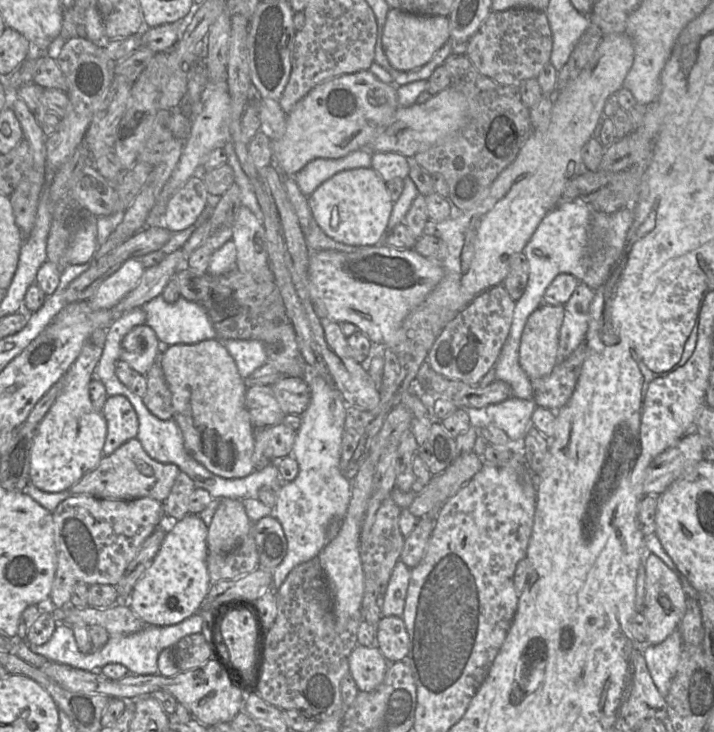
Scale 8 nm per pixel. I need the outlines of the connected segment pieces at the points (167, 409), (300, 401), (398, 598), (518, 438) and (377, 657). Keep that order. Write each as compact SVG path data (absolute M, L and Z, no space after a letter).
M160 360L146 374L147 391L142 398L148 410L160 420L173 418L172 395L166 383Z
M282 377L272 389L285 414L302 415L310 403L310 387L303 378Z
M399 560L393 569L385 593L380 594L376 600L382 616L402 617L410 577L411 569Z
M511 397L498 404L491 404L481 413L484 426L492 423L502 429L513 444L520 444L533 426L531 417L537 404L533 398Z
M357 644L350 654L349 672L358 690L367 692L381 684L389 664L376 645L366 647Z

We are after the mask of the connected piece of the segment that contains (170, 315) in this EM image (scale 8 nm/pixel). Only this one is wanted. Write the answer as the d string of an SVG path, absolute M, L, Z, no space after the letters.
M158 295L141 308L146 314L145 324L154 330L162 346L217 339L205 309L182 296L176 302L168 303Z

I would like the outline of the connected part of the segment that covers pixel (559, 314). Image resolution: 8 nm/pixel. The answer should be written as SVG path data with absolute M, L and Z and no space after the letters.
M542 304L527 319L519 351L519 363L531 381L549 375L557 364L564 306Z

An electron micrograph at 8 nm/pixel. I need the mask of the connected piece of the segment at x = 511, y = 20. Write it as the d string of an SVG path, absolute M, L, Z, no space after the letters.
M532 8L492 10L466 46L466 55L481 74L512 86L537 78L550 62L551 52L552 32L546 13Z

